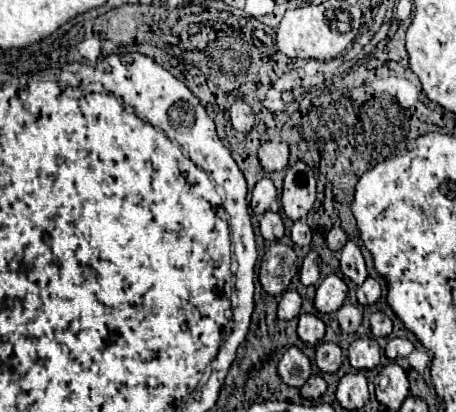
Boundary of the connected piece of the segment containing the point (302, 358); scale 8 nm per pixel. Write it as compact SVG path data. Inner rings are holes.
M292 346L280 360L278 364L278 374L280 378L294 388L300 388L312 374L312 364L310 358L296 346Z

